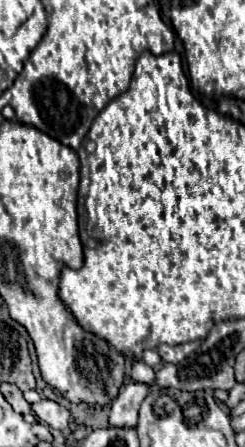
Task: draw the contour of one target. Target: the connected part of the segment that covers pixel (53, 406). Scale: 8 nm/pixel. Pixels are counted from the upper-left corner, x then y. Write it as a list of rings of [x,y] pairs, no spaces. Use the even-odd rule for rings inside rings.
[[[43,398],[43,400],[35,402],[35,404],[31,404],[31,408],[33,408],[35,416],[37,416],[41,422],[45,422],[47,426],[51,426],[51,428],[63,430],[63,428],[67,428],[67,424],[69,424],[69,418],[71,418],[69,410],[67,410],[65,406],[59,406],[59,404],[53,402],[53,400]]]

